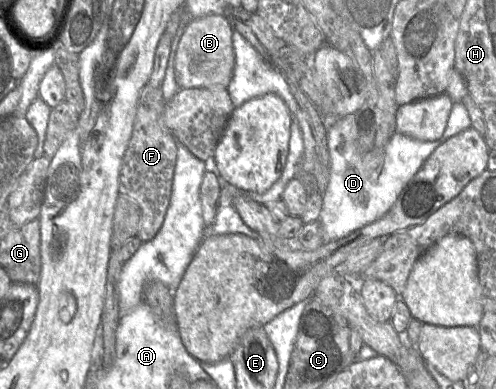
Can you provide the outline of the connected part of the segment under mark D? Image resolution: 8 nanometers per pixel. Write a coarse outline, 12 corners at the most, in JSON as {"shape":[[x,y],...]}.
{"shape":[[454,102],[438,140],[395,132],[360,153],[353,114],[324,120],[324,242],[384,216],[432,152],[472,127]]}

